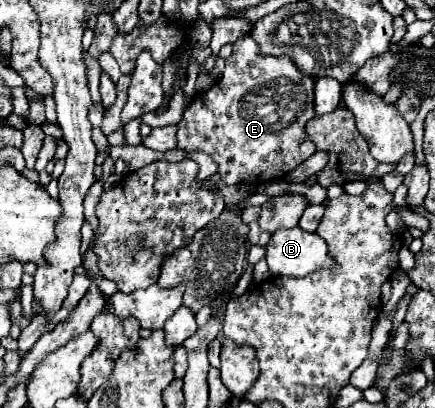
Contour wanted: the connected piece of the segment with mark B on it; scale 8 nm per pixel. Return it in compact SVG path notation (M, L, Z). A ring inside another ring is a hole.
M300 227L294 229L280 229L272 233L266 245L266 261L272 275L286 275L286 277L306 277L322 269L334 269L336 261L328 253L328 245L316 233L308 233Z

